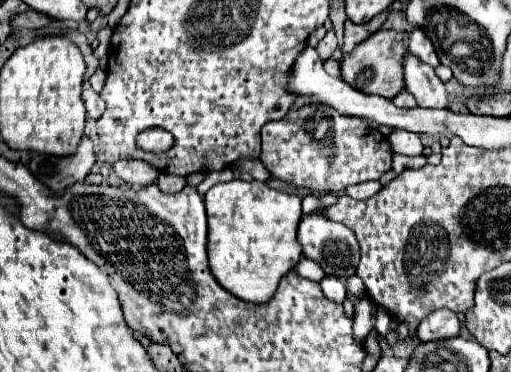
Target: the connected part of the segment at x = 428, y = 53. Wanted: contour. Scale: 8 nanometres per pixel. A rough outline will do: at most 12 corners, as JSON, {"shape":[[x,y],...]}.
{"shape":[[421,28],[409,34],[409,52],[439,66],[437,52]]}

